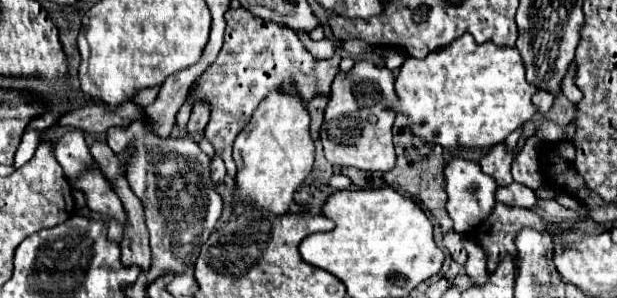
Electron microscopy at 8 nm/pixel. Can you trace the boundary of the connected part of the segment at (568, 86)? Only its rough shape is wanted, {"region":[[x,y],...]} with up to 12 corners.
{"region":[[572,62],[563,81],[561,93],[571,103],[583,99],[575,85],[576,63]]}

